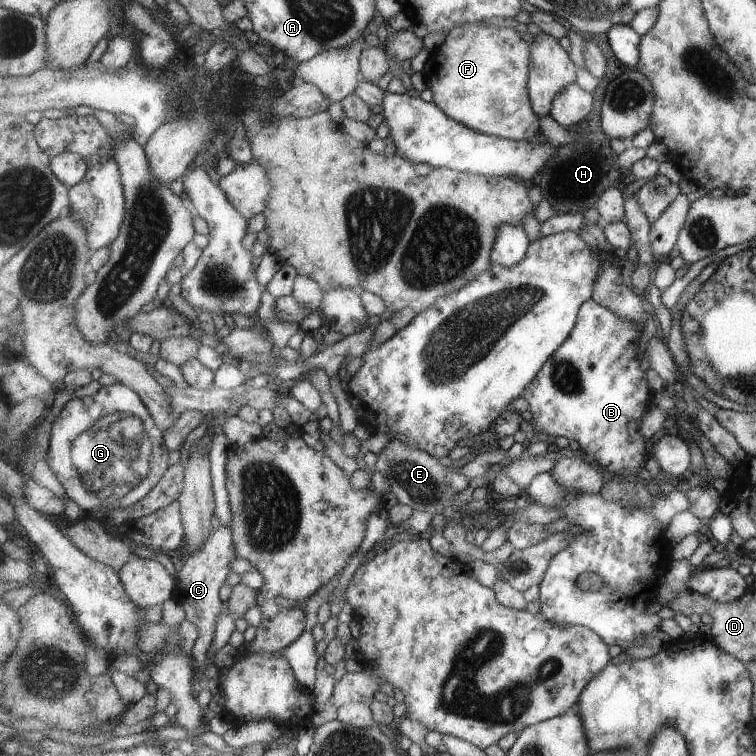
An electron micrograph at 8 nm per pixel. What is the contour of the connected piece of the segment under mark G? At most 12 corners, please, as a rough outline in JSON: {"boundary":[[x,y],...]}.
{"boundary":[[121,382],[66,404],[48,465],[86,513],[141,502],[169,448]]}

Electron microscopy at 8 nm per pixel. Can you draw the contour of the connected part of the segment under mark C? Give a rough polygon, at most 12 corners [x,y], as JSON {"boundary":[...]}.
{"boundary":[[231,528],[213,531],[176,576],[172,598],[207,660],[223,612],[219,590],[240,557]]}

